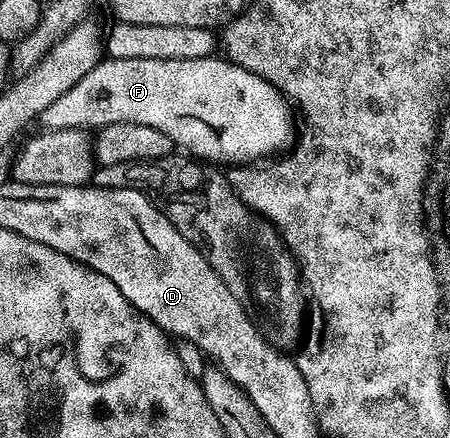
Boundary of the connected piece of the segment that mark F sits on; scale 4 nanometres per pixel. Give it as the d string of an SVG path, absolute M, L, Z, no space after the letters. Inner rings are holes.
M225 57L196 61L103 58L90 73L81 77L72 89L68 89L62 97L56 97L56 101L52 101L48 109L44 109L40 123L48 131L77 127L101 129L113 123L148 125L169 135L183 152L189 153L199 161L209 161L214 165L230 165L235 161L258 161L263 157L273 156L270 155L273 151L281 152L281 147L286 142L286 146L291 142L296 131L292 108L282 96L282 92L268 85L264 77L256 77L256 73L237 67Z

